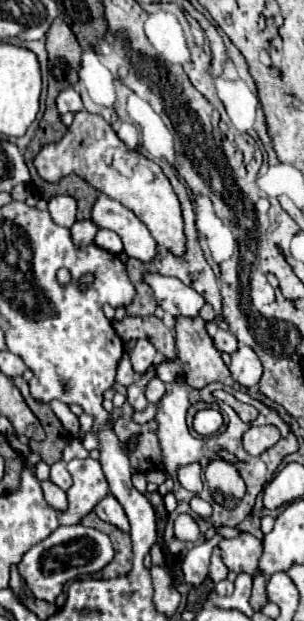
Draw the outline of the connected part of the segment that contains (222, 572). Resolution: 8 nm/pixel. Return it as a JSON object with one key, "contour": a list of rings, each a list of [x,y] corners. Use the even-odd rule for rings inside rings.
{"contour":[[[214,547],[214,553],[212,553],[212,563],[210,563],[210,573],[208,573],[208,577],[210,577],[214,583],[218,583],[218,581],[226,579],[226,575],[228,575],[228,567],[222,563],[222,551],[220,551],[218,547]]]}

